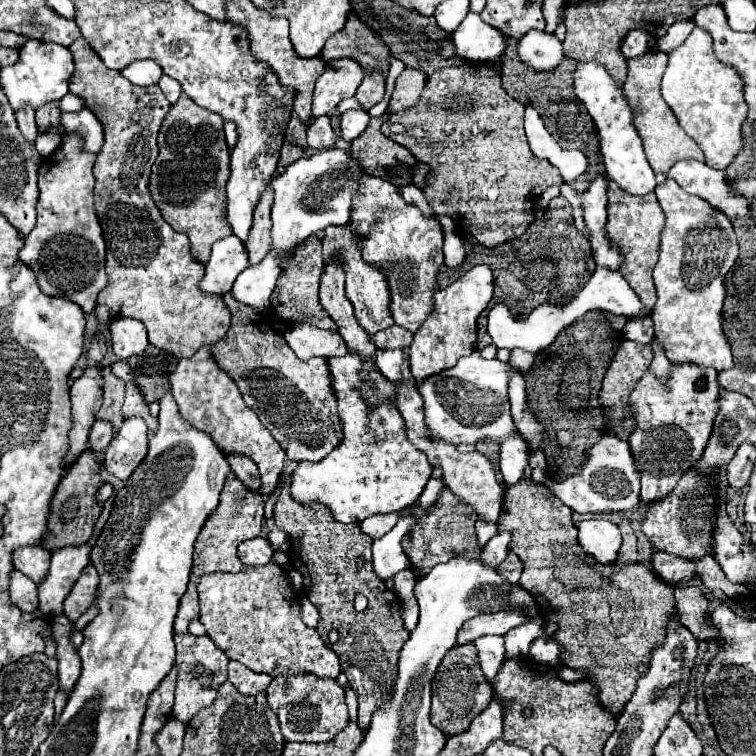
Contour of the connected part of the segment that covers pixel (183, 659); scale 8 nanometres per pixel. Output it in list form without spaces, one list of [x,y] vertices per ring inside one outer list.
[[[177,634],[177,656],[175,656],[175,668],[177,668],[177,688],[175,688],[175,702],[173,702],[173,718],[187,724],[201,708],[209,706],[209,702],[215,700],[219,686],[227,680],[227,664],[229,658],[221,652],[221,648],[215,646],[215,642],[209,636],[193,636],[193,634]]]

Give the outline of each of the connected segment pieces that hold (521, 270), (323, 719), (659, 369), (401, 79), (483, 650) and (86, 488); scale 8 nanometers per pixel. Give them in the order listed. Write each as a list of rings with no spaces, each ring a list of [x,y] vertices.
[[[561,194],[555,196],[549,202],[545,214],[541,218],[535,218],[533,224],[529,224],[529,230],[525,230],[515,240],[499,244],[495,248],[483,248],[483,244],[473,244],[467,250],[461,268],[453,270],[443,264],[439,268],[437,286],[449,286],[453,280],[461,276],[461,270],[465,272],[473,264],[487,264],[493,270],[495,294],[489,306],[493,308],[495,304],[505,304],[517,318],[527,316],[533,308],[541,304],[567,304],[573,296],[577,296],[577,292],[583,288],[583,282],[589,280],[597,266],[587,238],[573,226],[571,204]]]
[[[313,674],[277,676],[267,688],[267,702],[279,718],[285,740],[291,742],[327,742],[349,722],[345,690],[333,678],[319,678]]]
[[[653,338],[653,340],[651,340],[651,348],[653,348],[653,362],[651,362],[653,372],[655,372],[657,376],[661,376],[661,378],[669,376],[671,364],[669,364],[669,360],[667,360],[667,356],[665,356],[665,350],[661,348],[661,342]]]
[[[405,68],[395,80],[395,90],[393,90],[385,116],[389,118],[391,112],[403,112],[403,110],[415,106],[423,92],[423,86],[425,86],[425,76],[417,70]]]
[[[481,636],[475,640],[481,670],[485,678],[491,682],[497,672],[501,670],[501,664],[505,662],[505,644],[501,636]]]
[[[85,450],[77,462],[69,468],[69,472],[61,478],[57,492],[51,500],[51,512],[47,520],[47,534],[41,542],[41,546],[49,552],[61,550],[65,546],[81,546],[91,538],[95,520],[101,512],[101,504],[95,500],[95,492],[101,486],[99,478],[99,462],[95,460],[95,454],[91,450]]]

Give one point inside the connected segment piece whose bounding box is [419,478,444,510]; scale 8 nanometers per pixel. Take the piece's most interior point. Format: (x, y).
(434, 486)

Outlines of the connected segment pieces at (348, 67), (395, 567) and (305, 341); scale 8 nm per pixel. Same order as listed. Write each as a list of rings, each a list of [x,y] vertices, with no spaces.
[[[353,58],[327,60],[325,74],[315,82],[313,94],[313,116],[331,114],[337,104],[345,98],[351,98],[361,84],[365,70]]]
[[[401,516],[399,522],[393,526],[393,530],[373,540],[373,570],[377,578],[387,580],[401,570],[411,568],[409,558],[403,554],[401,538],[413,528],[415,522],[417,522],[417,516]]]
[[[293,324],[291,332],[289,328],[285,330],[283,338],[299,356],[301,360],[311,360],[311,358],[331,358],[331,356],[345,356],[347,346],[337,330],[325,330],[317,328],[311,324]]]

